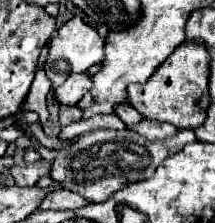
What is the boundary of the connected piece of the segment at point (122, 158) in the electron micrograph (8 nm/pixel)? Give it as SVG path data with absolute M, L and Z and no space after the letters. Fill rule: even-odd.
M97 129L91 133L81 133L75 141L71 141L63 149L43 149L33 136L25 137L33 141L41 157L51 163L51 171L49 171L51 179L55 183L61 183L63 189L79 193L91 203L105 201L109 195L125 187L127 183L149 179L149 175L155 173L155 169L161 165L165 157L181 151L181 147L195 141L193 131L181 131L181 129L177 131L177 135L169 139L159 139L159 141L149 141L129 129L123 129L123 131Z

